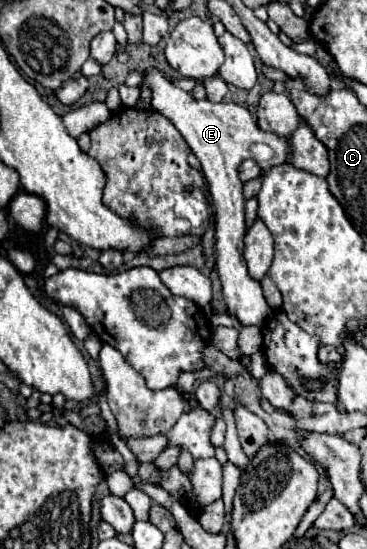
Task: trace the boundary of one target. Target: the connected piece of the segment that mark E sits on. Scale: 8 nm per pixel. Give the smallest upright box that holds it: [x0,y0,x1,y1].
[141,68,289,326]

